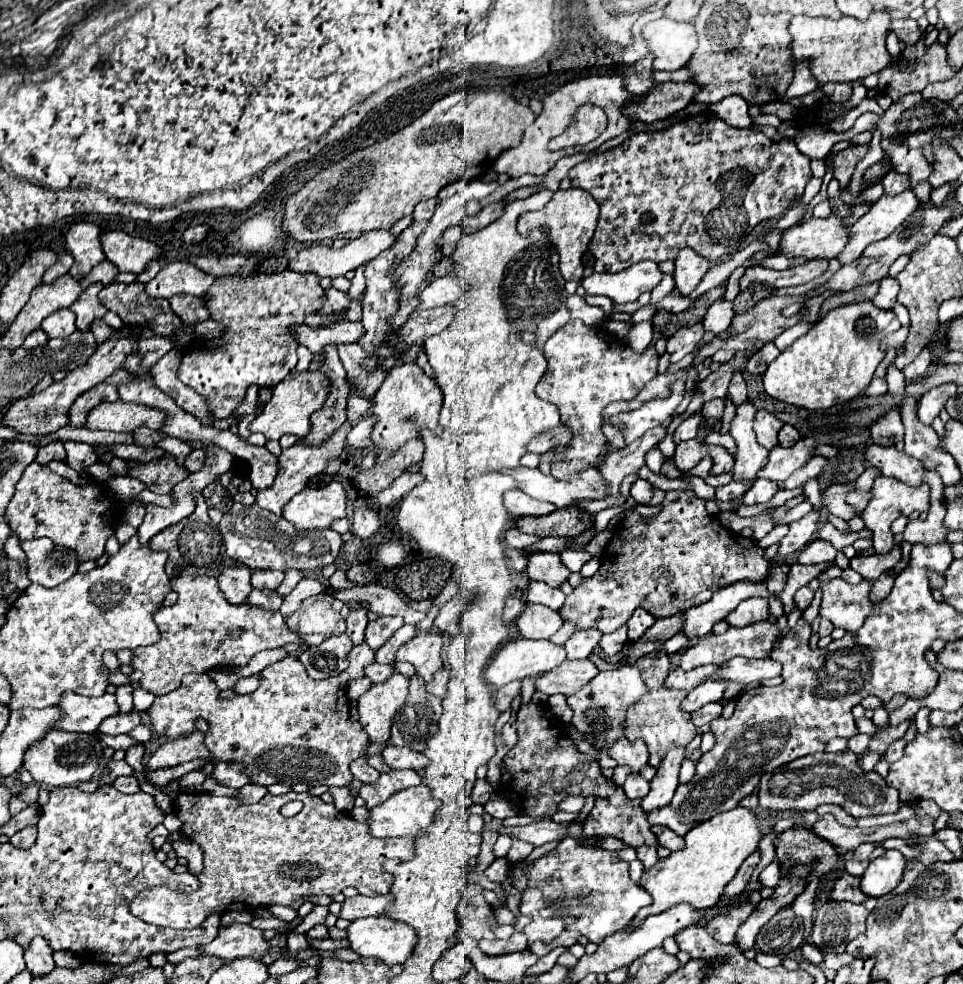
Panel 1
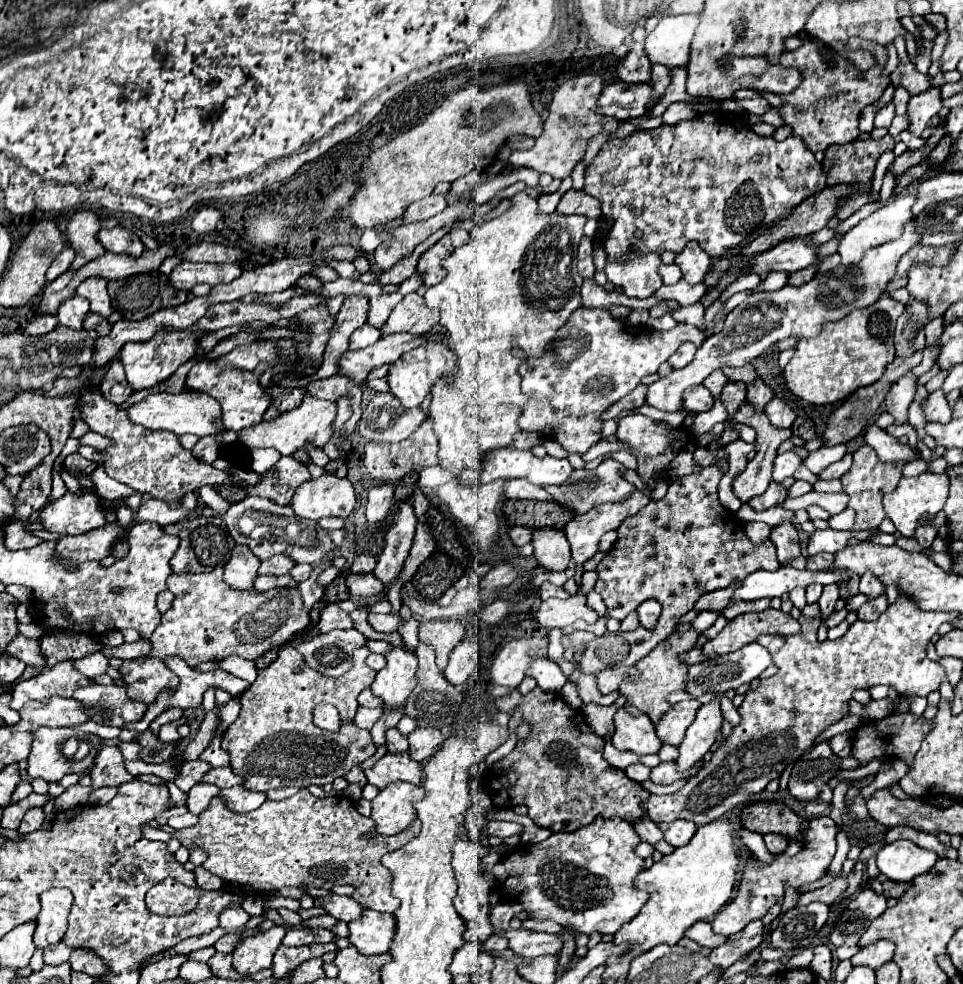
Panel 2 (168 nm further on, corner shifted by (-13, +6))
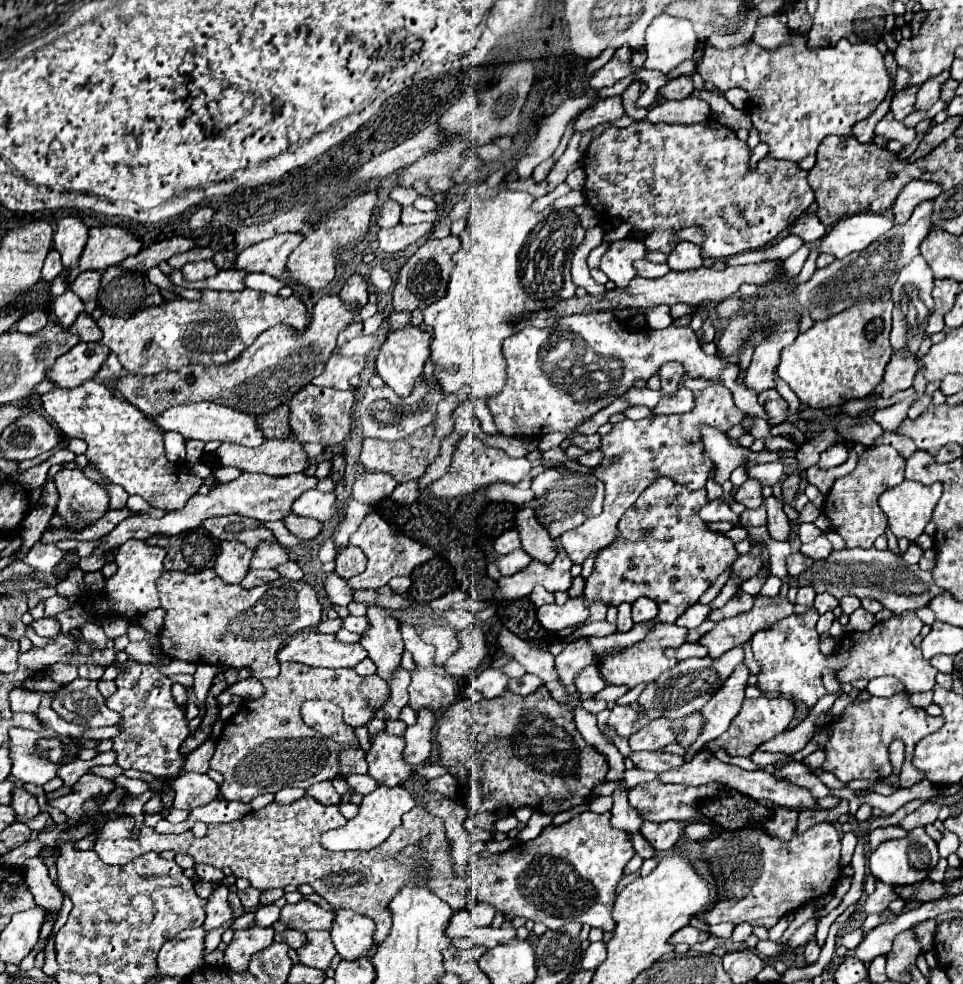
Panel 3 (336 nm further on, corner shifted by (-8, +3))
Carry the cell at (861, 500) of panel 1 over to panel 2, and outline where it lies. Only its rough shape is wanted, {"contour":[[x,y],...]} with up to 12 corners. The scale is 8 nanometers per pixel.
{"contour":[[871,446],[853,452],[841,476],[853,530],[875,530],[881,498],[901,480],[903,462],[885,464]]}

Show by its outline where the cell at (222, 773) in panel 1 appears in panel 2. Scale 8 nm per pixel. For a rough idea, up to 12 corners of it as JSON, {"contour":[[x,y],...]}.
{"contour":[[229,766],[211,768],[201,782],[229,788],[243,784]]}

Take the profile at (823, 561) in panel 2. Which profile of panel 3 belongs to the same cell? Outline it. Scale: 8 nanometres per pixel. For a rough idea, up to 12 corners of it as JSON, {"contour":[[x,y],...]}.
{"contour":[[802,553],[786,559],[786,569],[798,577],[814,561]]}

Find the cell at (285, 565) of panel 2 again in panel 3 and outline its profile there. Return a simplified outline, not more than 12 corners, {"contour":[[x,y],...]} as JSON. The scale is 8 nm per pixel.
{"contour":[[266,543],[254,549],[252,569],[274,569],[288,561],[288,549]]}

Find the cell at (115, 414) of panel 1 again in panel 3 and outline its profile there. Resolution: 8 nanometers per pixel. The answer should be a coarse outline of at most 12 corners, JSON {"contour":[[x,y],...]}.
{"contour":[[216,403],[170,407],[154,419],[184,439],[258,447],[254,415]]}

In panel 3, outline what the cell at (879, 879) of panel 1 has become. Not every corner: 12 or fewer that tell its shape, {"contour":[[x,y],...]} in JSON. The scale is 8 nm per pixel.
{"contour":[[924,827],[882,843],[868,859],[890,885],[928,877],[938,863]]}

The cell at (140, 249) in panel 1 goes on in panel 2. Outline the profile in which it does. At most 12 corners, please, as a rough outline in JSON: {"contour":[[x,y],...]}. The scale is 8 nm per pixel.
{"contour":[[121,226],[97,236],[107,252],[139,258],[141,238]]}

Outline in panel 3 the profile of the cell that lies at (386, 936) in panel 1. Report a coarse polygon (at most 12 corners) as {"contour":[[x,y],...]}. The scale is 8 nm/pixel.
{"contour":[[338,909],[330,935],[342,959],[358,959],[374,945],[374,921]]}

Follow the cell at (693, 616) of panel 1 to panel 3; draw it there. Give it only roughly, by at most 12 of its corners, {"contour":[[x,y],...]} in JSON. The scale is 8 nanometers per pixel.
{"contour":[[840,549],[798,585],[876,599],[892,613],[940,595],[928,571],[878,549]]}

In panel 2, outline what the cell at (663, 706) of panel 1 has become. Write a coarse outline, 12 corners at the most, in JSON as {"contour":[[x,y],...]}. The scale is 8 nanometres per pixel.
{"contour":[[695,630],[673,632],[635,666],[641,676],[619,686],[653,724],[667,714],[671,692],[687,690],[679,656]]}

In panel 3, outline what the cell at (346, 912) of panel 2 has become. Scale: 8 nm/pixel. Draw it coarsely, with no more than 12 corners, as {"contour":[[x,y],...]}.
{"contour":[[308,899],[288,903],[280,923],[302,933],[330,931],[334,911]]}

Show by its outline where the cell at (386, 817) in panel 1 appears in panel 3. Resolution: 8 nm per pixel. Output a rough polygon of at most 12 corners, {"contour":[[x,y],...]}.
{"contour":[[378,787],[344,827],[322,833],[330,851],[370,851],[414,807],[404,787]]}

